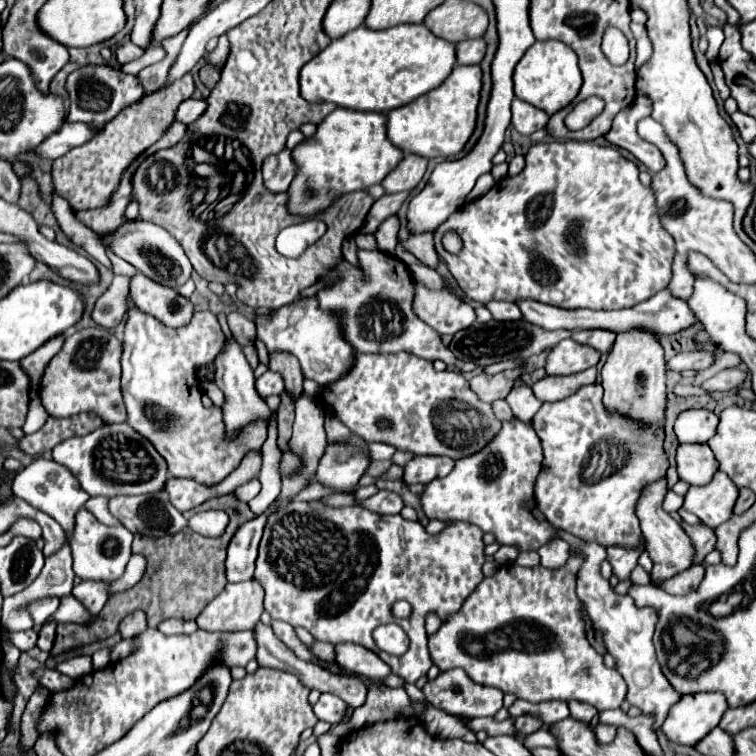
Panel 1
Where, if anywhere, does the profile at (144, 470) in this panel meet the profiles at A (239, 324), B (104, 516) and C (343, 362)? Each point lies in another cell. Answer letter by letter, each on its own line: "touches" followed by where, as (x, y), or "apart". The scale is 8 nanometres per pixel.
A: apart
B: touches (100, 495)
C: apart

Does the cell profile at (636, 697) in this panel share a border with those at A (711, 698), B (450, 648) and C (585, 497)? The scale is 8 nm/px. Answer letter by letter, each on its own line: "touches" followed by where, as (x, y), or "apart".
A: touches (667, 711)
B: touches (576, 576)
C: touches (597, 543)

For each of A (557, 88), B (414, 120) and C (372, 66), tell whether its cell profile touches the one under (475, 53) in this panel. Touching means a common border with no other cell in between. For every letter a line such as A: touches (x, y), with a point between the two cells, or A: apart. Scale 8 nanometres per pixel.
A: apart
B: touches (467, 64)
C: touches (455, 54)

